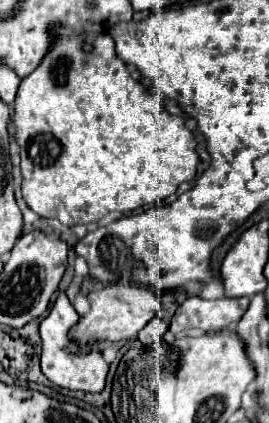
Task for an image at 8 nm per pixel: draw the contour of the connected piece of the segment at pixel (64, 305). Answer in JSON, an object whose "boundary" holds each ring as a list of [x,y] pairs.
{"boundary":[[[59,292],[57,300],[53,302],[53,308],[49,310],[49,314],[39,324],[39,332],[41,332],[41,340],[43,340],[41,372],[51,384],[55,384],[59,388],[83,390],[83,392],[101,392],[105,386],[105,376],[109,372],[109,366],[103,360],[103,356],[99,352],[69,354],[65,350],[67,346],[71,346],[71,342],[67,340],[67,332],[73,324],[77,324],[77,320],[79,320],[79,314],[73,310],[69,298],[65,296],[65,292]]]}

